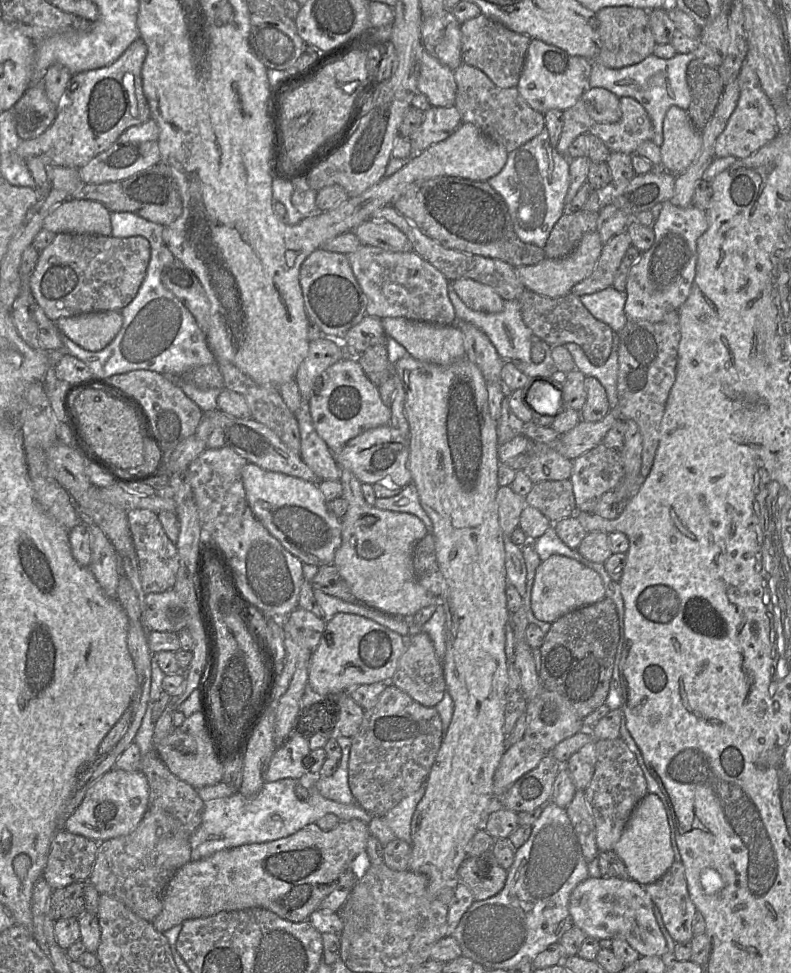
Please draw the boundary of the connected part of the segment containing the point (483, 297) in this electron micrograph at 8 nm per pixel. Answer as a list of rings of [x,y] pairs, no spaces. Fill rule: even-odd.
[[[457,279],[452,286],[463,303],[474,311],[499,313],[504,300],[489,286],[472,279]]]

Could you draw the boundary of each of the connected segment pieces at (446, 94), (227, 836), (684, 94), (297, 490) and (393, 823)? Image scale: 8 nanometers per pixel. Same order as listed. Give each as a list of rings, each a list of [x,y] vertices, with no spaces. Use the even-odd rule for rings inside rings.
[[[424,50],[420,59],[417,89],[419,93],[426,96],[432,107],[452,107],[456,100],[454,71]]]
[[[338,736],[336,741],[342,750],[342,756],[337,770],[331,776],[322,777],[309,772],[300,779],[284,778],[265,782],[261,791],[253,798],[236,792],[230,797],[206,801],[201,825],[190,836],[191,860],[198,861],[224,849],[288,837],[326,814],[334,814],[340,821],[359,819],[369,824],[373,816],[357,804],[348,784],[352,740],[350,737]],[[298,784],[308,789],[309,797],[306,800],[297,797],[295,787]]]
[[[690,53],[677,54],[670,59],[662,59],[653,54],[641,62],[623,68],[607,68],[597,63],[592,64],[589,87],[605,88],[618,98],[632,97],[647,111],[654,129],[652,141],[660,147],[663,144],[663,120],[671,106],[685,111],[691,102],[691,94],[686,80],[686,70],[695,55]]]
[[[250,462],[242,470],[242,480],[254,516],[288,552],[307,565],[321,567],[333,563],[341,544],[341,519],[328,511],[316,483],[268,471]]]
[[[425,783],[415,792],[404,797],[395,807],[390,809],[384,818],[387,826],[393,831],[396,838],[406,841],[409,845],[411,839],[411,821],[417,804],[425,794]]]

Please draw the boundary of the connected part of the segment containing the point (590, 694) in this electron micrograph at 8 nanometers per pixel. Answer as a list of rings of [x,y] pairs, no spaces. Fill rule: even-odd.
[[[608,597],[563,615],[551,623],[540,647],[543,687],[567,698],[577,716],[584,719],[606,702],[619,639],[617,608]]]

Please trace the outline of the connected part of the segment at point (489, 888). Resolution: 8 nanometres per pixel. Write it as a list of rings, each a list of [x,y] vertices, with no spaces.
[[[492,850],[476,857],[467,857],[458,870],[458,881],[466,885],[475,901],[487,900],[500,893],[508,870],[498,863]]]

